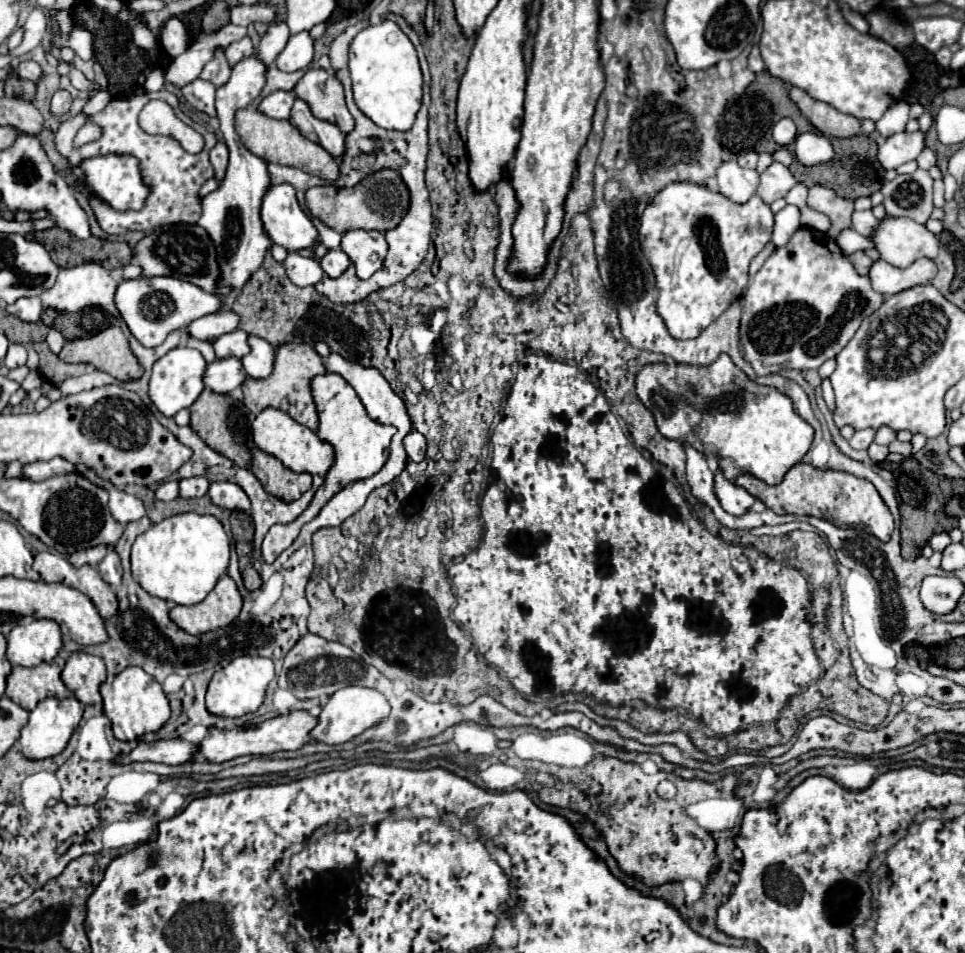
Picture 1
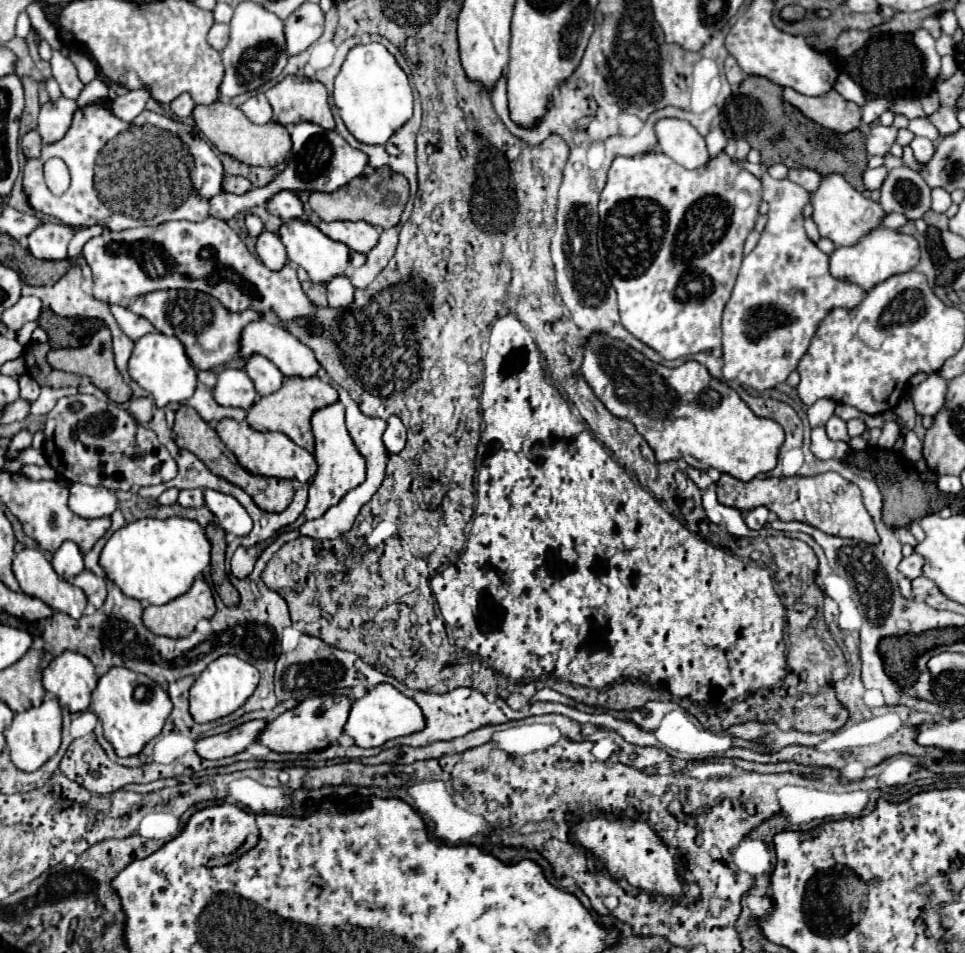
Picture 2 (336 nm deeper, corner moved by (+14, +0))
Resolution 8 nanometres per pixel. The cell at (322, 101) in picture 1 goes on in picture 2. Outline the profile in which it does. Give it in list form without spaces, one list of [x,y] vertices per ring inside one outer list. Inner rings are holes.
[[[288,75],[280,83],[276,83],[272,89],[268,89],[266,97],[274,109],[274,121],[280,125],[312,121],[328,131],[334,129],[334,117],[332,117],[332,111],[328,105],[328,91],[320,81],[306,79],[304,75]]]

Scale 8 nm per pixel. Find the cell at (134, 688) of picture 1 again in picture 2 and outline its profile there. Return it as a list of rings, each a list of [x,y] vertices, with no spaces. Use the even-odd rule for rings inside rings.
[[[112,667],[106,675],[98,679],[98,687],[92,693],[90,709],[98,715],[104,727],[104,737],[112,743],[120,757],[138,755],[142,747],[154,739],[172,711],[172,701],[168,693],[146,675],[134,673],[126,667]]]

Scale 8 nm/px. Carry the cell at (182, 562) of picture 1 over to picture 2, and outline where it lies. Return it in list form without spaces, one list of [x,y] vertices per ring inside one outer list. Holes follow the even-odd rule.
[[[182,517],[140,519],[124,525],[106,541],[100,553],[100,565],[124,595],[134,597],[138,601],[148,601],[150,605],[164,605],[184,595],[192,587],[194,579],[204,571],[204,567],[210,565],[210,541],[206,539],[204,529],[192,519],[182,519]]]

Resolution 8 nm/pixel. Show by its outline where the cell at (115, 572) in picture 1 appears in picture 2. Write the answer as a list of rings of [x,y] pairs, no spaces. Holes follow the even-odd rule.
[[[82,571],[80,575],[76,575],[74,585],[80,587],[80,589],[86,593],[88,601],[90,601],[96,609],[100,609],[100,607],[104,605],[104,599],[106,599],[106,583],[104,583],[102,577],[94,575],[92,571]]]

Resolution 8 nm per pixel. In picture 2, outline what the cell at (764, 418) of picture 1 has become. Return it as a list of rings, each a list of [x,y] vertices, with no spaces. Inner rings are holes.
[[[592,335],[586,341],[582,375],[612,415],[634,423],[636,431],[654,449],[658,461],[684,459],[694,469],[718,469],[720,473],[728,473],[740,481],[752,481],[758,473],[768,473],[778,463],[778,453],[784,443],[784,429],[780,423],[754,415],[734,389],[730,389],[724,381],[714,379],[698,361],[686,361],[680,367],[668,369],[660,363],[652,363],[620,339]]]

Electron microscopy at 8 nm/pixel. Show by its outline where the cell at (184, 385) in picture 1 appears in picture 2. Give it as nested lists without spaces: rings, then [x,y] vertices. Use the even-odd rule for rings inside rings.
[[[158,331],[136,341],[132,357],[128,361],[128,373],[142,389],[146,389],[154,397],[156,407],[166,407],[168,403],[184,403],[194,395],[198,385],[196,367],[188,359],[182,341]]]

